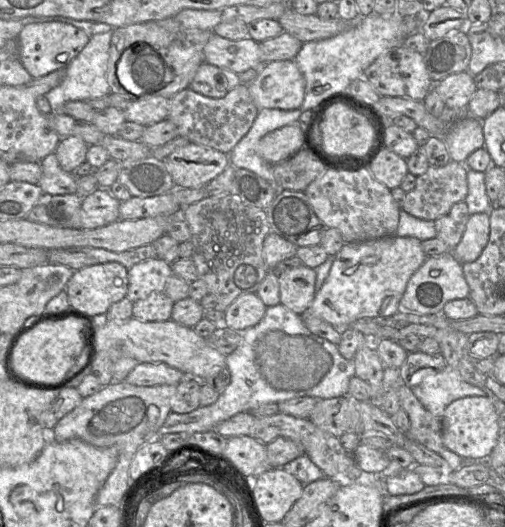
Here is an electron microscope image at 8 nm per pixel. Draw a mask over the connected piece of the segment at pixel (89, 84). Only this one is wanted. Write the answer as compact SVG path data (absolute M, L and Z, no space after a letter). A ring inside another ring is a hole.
M112 31L92 35L86 46L65 68L63 81L44 95L50 103L52 113L62 113L64 104L69 101L87 101L111 94L106 80L111 38Z

